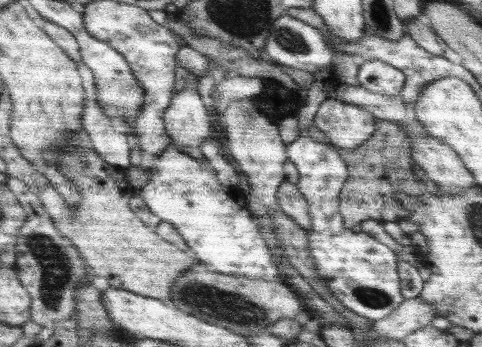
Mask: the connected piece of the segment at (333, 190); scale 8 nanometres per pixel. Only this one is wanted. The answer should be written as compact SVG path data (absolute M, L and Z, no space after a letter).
M298 137L286 147L287 160L297 166L299 179L296 186L307 200L311 216L311 230L306 230L309 240L309 251L317 266L317 273L329 288L329 291L344 306L364 319L372 322L382 320L394 312L405 299L400 292L400 281L397 271L397 256L386 244L375 237L360 232L353 232L343 225L343 216L339 211L339 192L349 178L349 170L340 153L330 145L315 141L310 137Z

